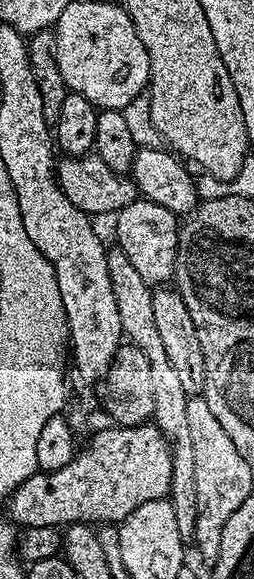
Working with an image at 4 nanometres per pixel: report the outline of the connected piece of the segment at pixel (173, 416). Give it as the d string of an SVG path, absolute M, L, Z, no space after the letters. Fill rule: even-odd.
M113 245L108 248L109 256L107 257L107 273L111 273L111 289L115 289L115 305L119 305L119 321L124 338L128 340L132 346L139 348L143 353L143 357L147 357L147 361L151 365L151 395L155 401L155 409L153 410L152 422L165 435L166 441L169 443L171 455L171 485L167 496L170 505L175 509L175 521L179 521L179 533L182 539L192 540L195 533L195 521L197 520L197 490L195 489L195 452L191 446L191 425L187 425L187 405L191 396L183 389L180 378L175 374L175 368L171 365L171 361L167 358L163 341L159 337L158 329L155 325L155 309L151 306L153 300L153 291L150 284L143 281L143 277L139 277L139 273L131 265L131 261L127 261L127 253L123 253L121 248Z

